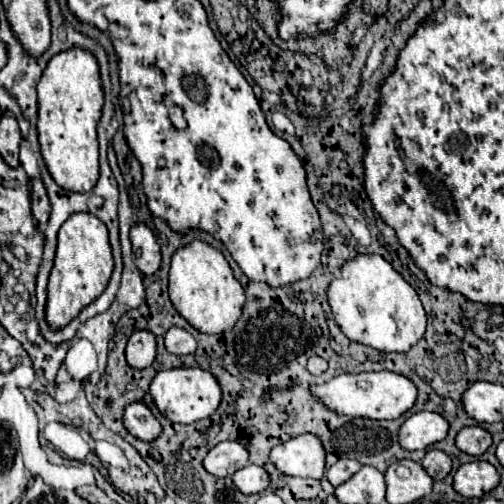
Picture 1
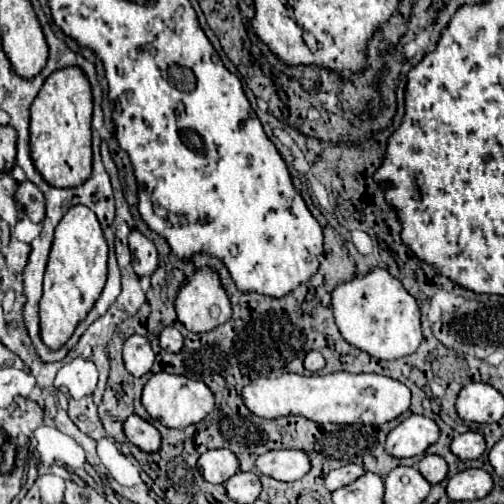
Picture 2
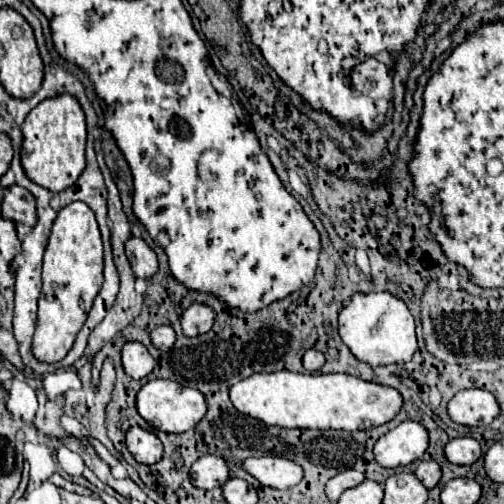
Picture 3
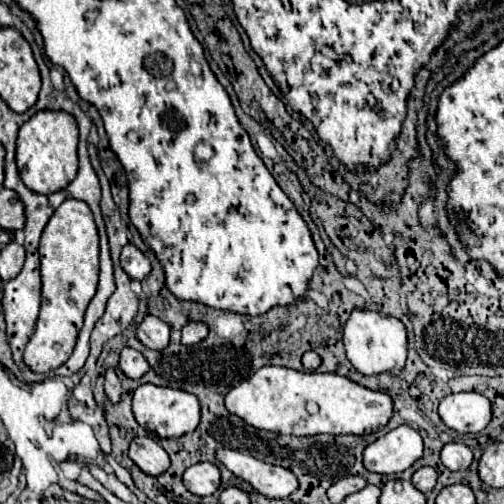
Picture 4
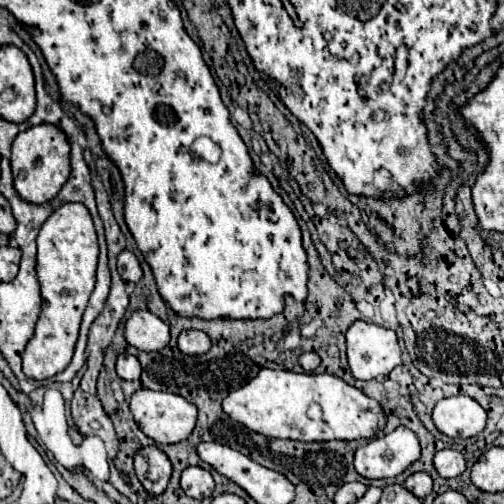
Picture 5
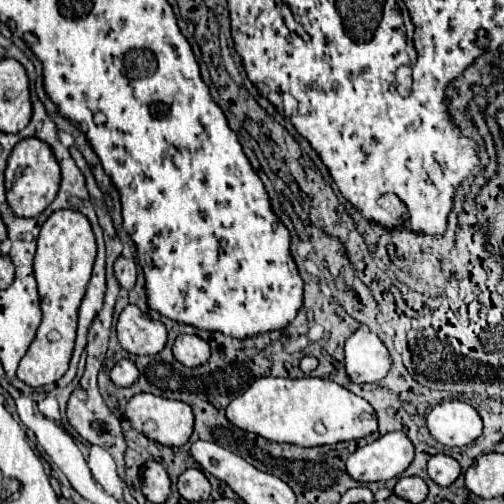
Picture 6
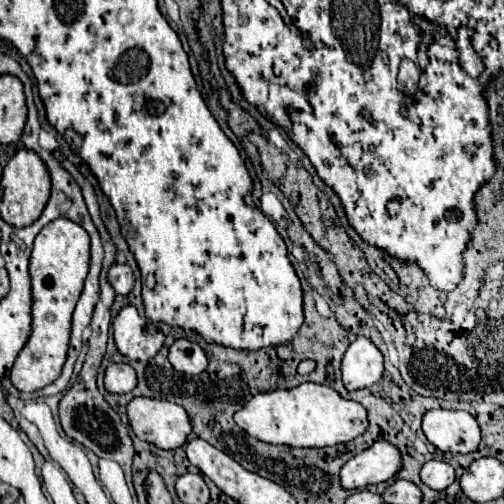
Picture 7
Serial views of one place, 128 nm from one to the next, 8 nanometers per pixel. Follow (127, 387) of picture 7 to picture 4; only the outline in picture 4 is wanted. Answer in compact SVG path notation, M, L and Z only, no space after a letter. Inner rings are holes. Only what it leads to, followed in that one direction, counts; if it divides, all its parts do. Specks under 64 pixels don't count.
M124 348L120 352L120 368L128 378L142 378L148 372L150 364L142 356L142 352L134 348Z

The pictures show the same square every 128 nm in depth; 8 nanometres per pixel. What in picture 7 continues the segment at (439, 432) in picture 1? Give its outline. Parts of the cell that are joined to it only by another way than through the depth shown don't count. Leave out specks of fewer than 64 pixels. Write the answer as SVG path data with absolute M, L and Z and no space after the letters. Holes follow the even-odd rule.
M378 440L364 452L352 456L340 470L342 488L356 490L370 484L386 482L400 472L400 450L388 442Z

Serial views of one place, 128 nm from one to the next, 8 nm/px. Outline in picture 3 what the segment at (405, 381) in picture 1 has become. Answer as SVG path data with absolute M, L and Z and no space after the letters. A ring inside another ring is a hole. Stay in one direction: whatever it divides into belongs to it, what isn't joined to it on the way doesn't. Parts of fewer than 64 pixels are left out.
M288 370L252 374L230 388L234 408L270 426L318 430L366 430L390 422L402 408L402 394L384 384L350 374L296 374Z

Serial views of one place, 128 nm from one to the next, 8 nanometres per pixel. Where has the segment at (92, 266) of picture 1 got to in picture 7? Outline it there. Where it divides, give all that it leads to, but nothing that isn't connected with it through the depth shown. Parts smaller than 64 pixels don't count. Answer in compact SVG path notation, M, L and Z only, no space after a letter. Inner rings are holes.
M56 218L40 230L40 234L34 240L30 256L32 300L34 300L32 336L18 354L10 372L10 380L20 392L36 392L52 384L60 376L70 344L72 312L82 294L88 268L90 268L90 236L80 224L68 218Z

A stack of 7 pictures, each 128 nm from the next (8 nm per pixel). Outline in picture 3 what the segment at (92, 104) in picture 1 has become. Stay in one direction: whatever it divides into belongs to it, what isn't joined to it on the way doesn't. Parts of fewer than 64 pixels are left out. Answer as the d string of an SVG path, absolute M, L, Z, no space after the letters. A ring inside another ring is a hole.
M54 96L42 100L22 124L22 166L28 178L50 192L72 186L86 168L86 116L74 96Z

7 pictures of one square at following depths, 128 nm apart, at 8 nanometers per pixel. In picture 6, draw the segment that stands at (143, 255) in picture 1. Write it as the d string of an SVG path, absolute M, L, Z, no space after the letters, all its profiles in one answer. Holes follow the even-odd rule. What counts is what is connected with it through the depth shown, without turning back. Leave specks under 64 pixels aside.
M120 256L114 264L114 274L116 274L122 288L126 288L126 290L134 288L134 284L136 284L136 264L134 264L132 258Z

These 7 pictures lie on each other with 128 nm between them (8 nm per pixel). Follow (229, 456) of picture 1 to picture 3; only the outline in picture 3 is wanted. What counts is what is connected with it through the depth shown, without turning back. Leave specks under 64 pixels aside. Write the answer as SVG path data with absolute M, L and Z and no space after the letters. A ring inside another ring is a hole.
M202 456L190 468L192 484L204 490L212 490L222 486L230 476L230 468L220 456Z

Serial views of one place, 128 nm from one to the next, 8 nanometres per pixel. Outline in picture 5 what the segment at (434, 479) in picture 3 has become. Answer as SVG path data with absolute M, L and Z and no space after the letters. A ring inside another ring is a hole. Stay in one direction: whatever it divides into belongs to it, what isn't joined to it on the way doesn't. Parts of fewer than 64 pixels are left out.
M416 472L404 482L404 486L412 494L416 494L418 498L424 498L424 496L428 496L432 492L432 478L430 478L428 472Z

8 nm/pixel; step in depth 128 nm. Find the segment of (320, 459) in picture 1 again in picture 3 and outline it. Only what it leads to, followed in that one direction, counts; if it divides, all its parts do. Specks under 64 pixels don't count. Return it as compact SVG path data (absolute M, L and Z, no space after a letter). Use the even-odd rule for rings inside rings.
M260 456L260 458L246 458L244 468L258 478L264 486L286 490L296 486L304 470L294 460L288 460L284 456Z

